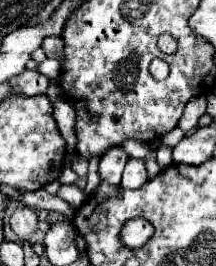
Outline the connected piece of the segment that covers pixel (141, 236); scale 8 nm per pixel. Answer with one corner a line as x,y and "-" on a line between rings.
129,219
129,223
121,227
121,243
125,243
125,247
141,247
151,235
153,225
145,219

